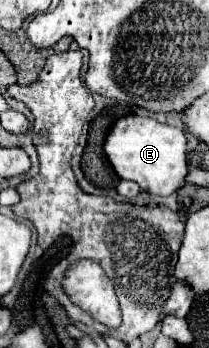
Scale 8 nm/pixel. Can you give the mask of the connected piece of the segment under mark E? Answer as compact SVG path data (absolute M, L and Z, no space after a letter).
M125 116L111 128L105 140L105 154L119 178L137 182L145 194L169 196L185 186L187 142L181 128L163 124L149 116Z

